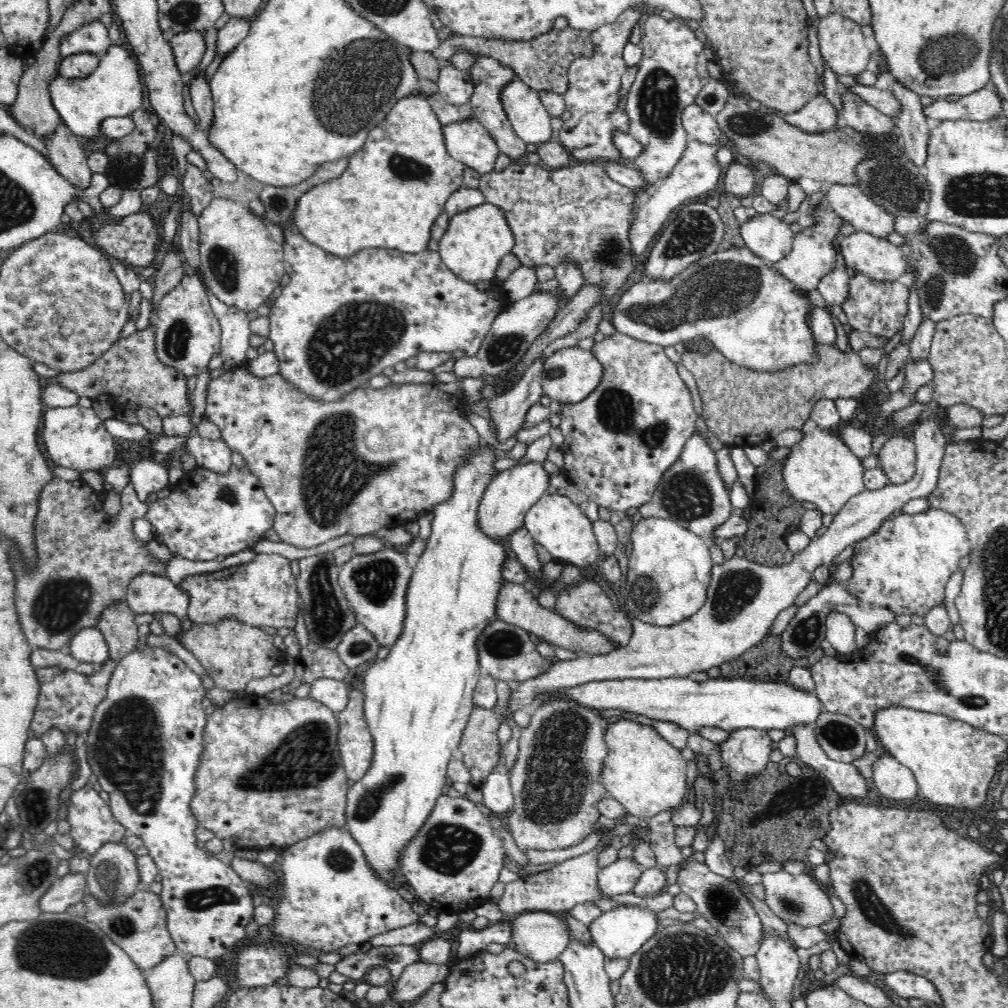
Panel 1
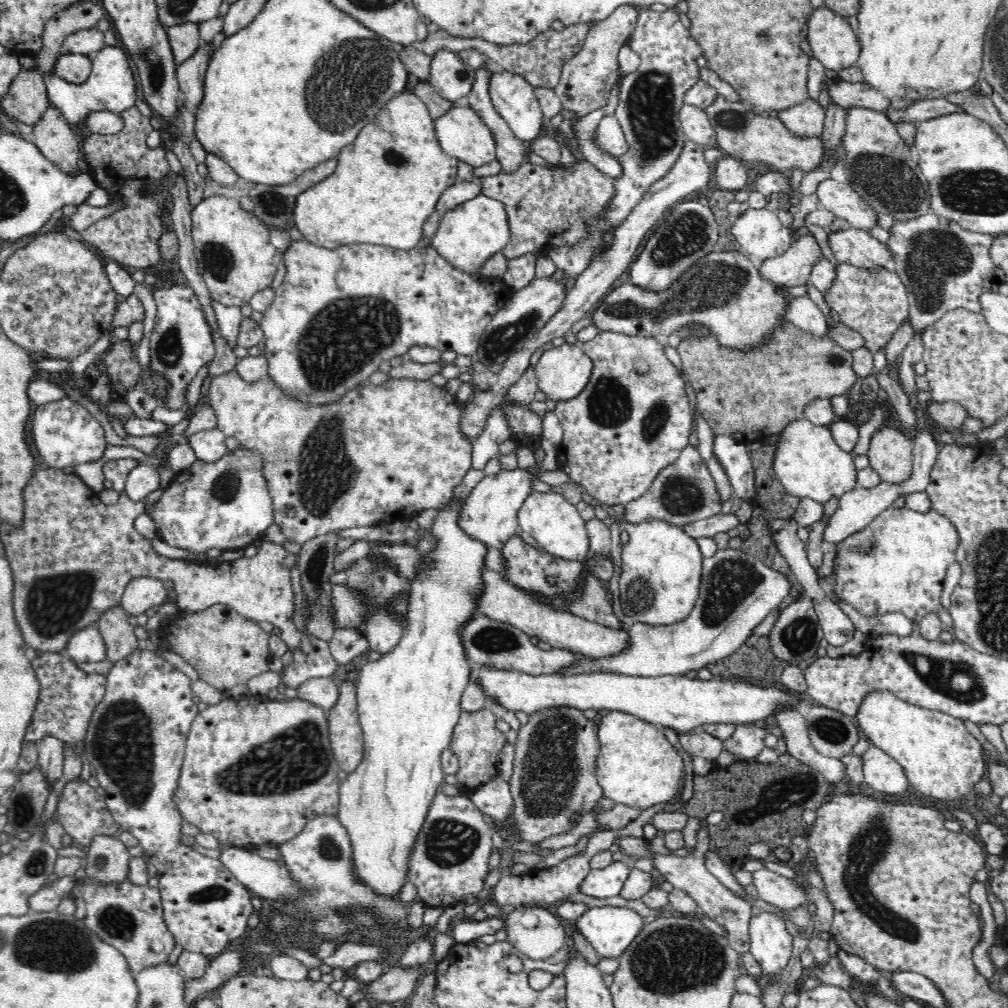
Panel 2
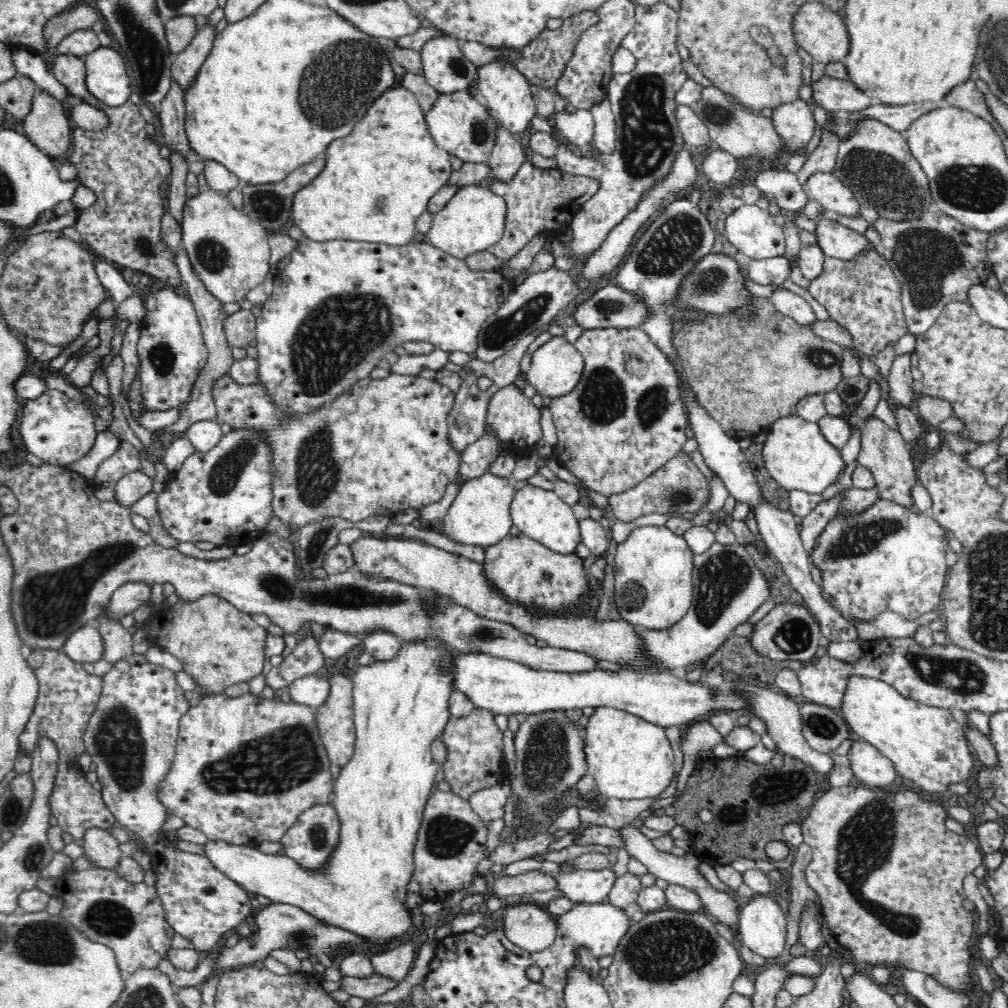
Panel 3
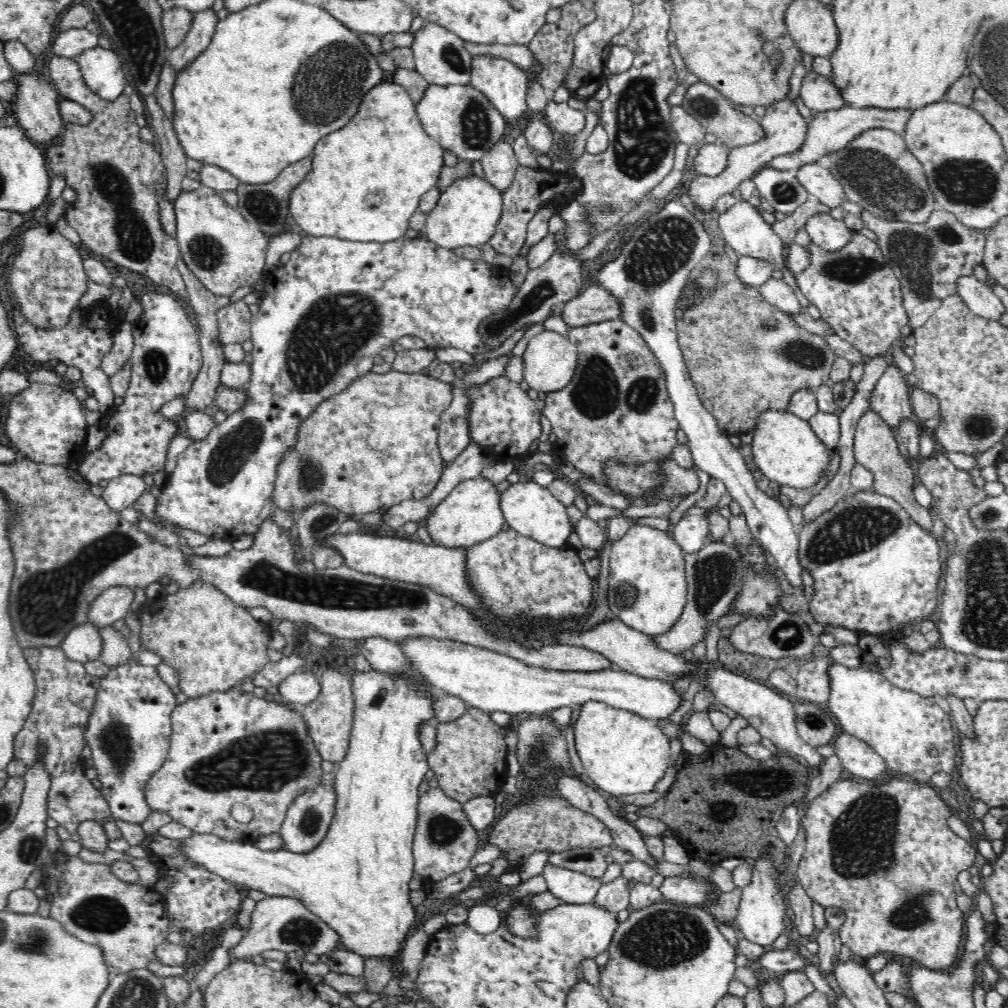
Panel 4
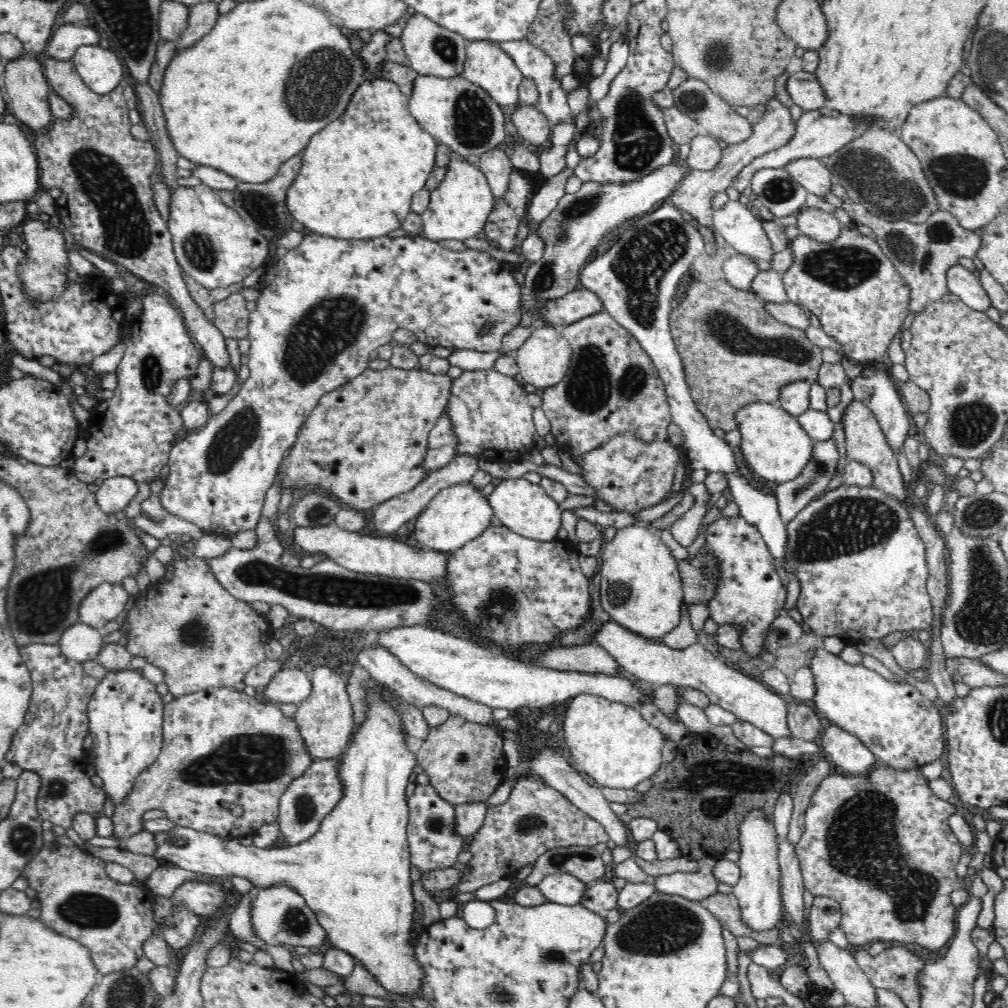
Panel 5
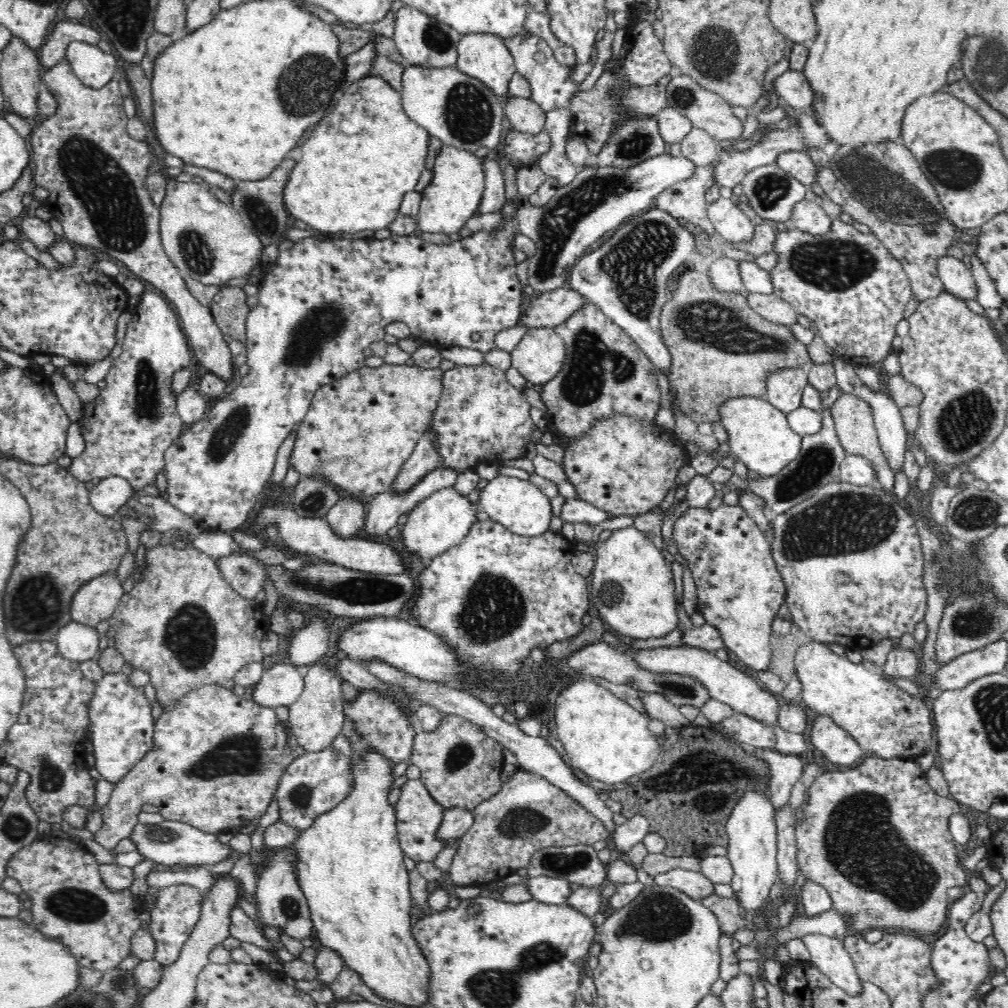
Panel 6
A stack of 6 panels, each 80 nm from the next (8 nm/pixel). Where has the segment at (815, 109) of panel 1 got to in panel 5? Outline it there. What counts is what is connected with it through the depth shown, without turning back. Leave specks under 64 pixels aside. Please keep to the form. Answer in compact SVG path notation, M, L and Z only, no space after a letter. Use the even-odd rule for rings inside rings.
M772 98L765 103L765 112L761 114L761 119L755 125L752 125L752 133L739 144L728 145L723 150L720 162L709 171L700 171L691 169L690 172L679 182L675 191L672 192L668 203L676 206L682 212L688 212L692 220L697 220L700 224L713 231L715 243L718 247L723 247L725 242L722 235L716 230L713 224L712 198L717 192L724 192L726 188L732 186L732 180L740 174L744 166L750 165L757 157L763 156L768 152L787 146L790 138L796 132L796 121L792 119L790 109L776 98Z

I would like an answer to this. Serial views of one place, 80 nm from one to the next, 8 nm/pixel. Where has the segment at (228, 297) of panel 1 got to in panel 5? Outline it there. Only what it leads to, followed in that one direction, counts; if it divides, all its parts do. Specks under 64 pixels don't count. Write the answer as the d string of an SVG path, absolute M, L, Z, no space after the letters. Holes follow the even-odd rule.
M204 184L190 187L178 186L170 191L170 212L167 225L169 236L172 237L172 252L180 264L182 274L192 276L202 286L214 290L226 288L230 284L242 283L242 280L250 276L254 270L267 265L266 258L270 240L254 226L246 223L232 207L222 203L217 191Z

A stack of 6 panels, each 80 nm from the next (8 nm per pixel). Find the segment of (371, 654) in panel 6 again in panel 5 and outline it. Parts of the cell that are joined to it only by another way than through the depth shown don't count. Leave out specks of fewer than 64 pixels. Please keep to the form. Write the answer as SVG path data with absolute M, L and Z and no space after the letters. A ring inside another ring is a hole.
M414 626L414 627L396 627L390 631L378 631L384 632L384 634L380 634L380 638L378 638L378 642L382 644L382 646L386 646L384 649L388 649L388 652L392 653L392 656L396 657L396 660L400 661L400 664L408 667L414 674L421 676L424 680L439 686L440 688L445 688L458 696L463 696L464 698L470 698L472 702L479 702L480 704L484 704L484 706L489 706L490 708L504 708L504 710L509 710L514 715L516 712L520 711L521 708L548 708L548 706L552 706L552 704L558 704L558 702L568 702L568 699L574 698L576 694L596 694L601 696L602 698L611 699L611 702L622 702L626 706L630 706L632 708L636 708L638 704L650 704L652 702L652 692L649 695L646 695L646 692L640 691L640 689L636 689L633 684L633 678L629 675L620 675L620 676L608 676L608 674L586 674L586 673L577 673L574 671L561 671L554 670L550 668L537 667L536 665L528 665L520 660L512 659L504 656L500 656L500 654L494 654L490 650L481 649L480 646L473 645L472 642L468 642L468 640L463 640L462 638L455 638L455 636L451 636L451 634L444 634L440 631L434 631L432 629L428 629L422 626Z

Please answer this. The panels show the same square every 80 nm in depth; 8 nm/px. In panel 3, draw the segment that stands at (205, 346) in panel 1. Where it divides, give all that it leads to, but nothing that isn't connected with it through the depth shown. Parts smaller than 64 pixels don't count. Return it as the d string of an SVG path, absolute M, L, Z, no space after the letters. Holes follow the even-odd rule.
M172 290L152 293L147 310L156 316L156 324L148 330L140 330L138 360L142 360L142 396L150 411L176 408L190 398L193 384L206 364L208 349L201 326L189 297L175 294Z

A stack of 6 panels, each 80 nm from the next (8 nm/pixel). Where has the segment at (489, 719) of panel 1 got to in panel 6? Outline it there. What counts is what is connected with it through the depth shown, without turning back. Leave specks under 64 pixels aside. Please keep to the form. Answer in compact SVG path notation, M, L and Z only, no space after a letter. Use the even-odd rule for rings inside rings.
M444 713L440 726L437 726L435 731L416 731L413 741L414 750L411 752L410 760L414 766L418 766L420 769L419 780L428 789L429 796L444 810L460 808L472 811L477 803L484 802L484 799L490 798L500 790L503 782L500 779L500 774L505 764L504 759L502 759L503 746L486 735L482 731L482 727L470 722L468 719L455 714Z

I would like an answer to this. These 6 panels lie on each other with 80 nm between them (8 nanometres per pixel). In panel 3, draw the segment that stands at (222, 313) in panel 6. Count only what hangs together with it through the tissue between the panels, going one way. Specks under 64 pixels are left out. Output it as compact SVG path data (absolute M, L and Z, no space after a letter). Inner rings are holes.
M241 309L222 319L226 341L231 347L245 348L256 338L256 317Z

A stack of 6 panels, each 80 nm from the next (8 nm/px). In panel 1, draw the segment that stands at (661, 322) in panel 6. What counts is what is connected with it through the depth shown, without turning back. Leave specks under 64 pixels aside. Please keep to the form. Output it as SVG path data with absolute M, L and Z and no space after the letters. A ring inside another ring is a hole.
M814 342L812 348L816 353L812 362L794 363L774 371L748 370L715 348L706 358L681 354L682 364L692 373L701 395L701 417L724 447L756 447L784 430L802 428L818 400L860 397L879 375L883 376L881 366L868 369L850 348L840 351L836 344L820 342Z

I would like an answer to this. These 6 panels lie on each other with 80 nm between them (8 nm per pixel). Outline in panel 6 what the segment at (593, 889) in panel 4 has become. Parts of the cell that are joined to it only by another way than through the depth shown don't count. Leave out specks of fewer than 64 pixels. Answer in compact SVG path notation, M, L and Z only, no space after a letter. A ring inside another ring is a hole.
M550 876L527 877L525 882L533 899L546 904L562 905L572 894L572 883L568 879Z

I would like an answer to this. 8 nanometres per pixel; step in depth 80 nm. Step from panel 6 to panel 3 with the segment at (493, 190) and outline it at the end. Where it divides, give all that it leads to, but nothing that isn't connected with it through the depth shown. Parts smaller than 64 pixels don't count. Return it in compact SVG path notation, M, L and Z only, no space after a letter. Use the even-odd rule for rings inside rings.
M504 125L499 126L496 136L488 168L492 169L491 177L508 182L520 170L522 164L527 162L523 150L524 144Z

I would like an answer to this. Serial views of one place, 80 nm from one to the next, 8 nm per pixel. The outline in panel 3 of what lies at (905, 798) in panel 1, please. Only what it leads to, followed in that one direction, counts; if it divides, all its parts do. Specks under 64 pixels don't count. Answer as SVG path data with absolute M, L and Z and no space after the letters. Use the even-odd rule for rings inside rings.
M861 739L855 742L846 755L850 759L854 776L868 786L892 788L901 780L892 761L888 760L876 747Z

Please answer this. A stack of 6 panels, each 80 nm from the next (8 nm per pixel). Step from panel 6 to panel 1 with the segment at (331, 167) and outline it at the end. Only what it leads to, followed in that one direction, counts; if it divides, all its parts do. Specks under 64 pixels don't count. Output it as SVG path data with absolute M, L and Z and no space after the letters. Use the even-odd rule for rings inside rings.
M424 95L400 98L386 118L368 131L362 148L348 156L348 166L338 178L314 186L300 196L293 212L299 233L322 250L344 258L364 248L388 248L408 254L427 250L436 218L444 212L450 194L463 187L464 180L465 164L448 153L442 126Z

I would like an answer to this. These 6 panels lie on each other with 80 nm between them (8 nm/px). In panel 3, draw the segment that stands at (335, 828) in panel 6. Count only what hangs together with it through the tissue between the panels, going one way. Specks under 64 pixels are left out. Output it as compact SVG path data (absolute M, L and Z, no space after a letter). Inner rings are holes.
M416 640L403 643L392 660L360 665L352 676L355 751L349 762L341 767L342 772L334 784L332 805L340 819L340 832L324 866L307 870L307 867L300 866L282 852L268 855L258 851L257 846L236 845L221 840L208 840L203 844L204 857L248 892L269 898L271 902L299 906L328 925L344 928L356 937L370 938L366 944L368 950L378 951L378 948L388 946L388 942L408 931L412 926L413 901L406 892L406 885L414 870L415 844L424 806L435 788L436 774L440 770L440 767L432 765L434 758L430 748L434 740L440 740L446 722L451 719L448 698L454 693L452 677L436 669L436 666L452 666L450 648L444 642Z

